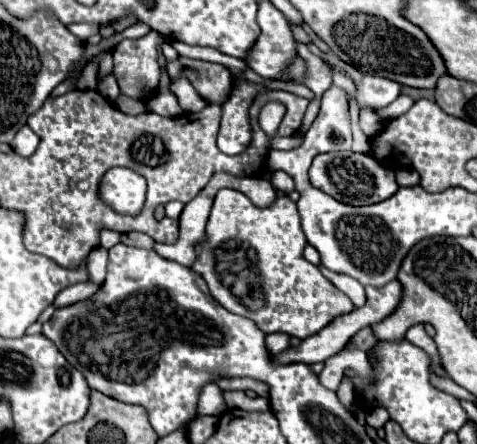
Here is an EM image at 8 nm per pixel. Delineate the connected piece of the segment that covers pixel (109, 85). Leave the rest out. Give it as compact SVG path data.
M112 74L106 76L104 82L98 82L98 92L100 92L102 96L106 96L110 102L114 102L114 100L121 94L118 82L114 80Z

